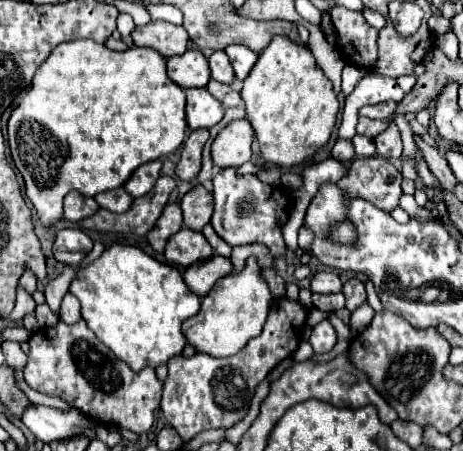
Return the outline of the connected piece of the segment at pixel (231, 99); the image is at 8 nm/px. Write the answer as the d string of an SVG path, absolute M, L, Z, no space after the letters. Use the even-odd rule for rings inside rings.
M210 79L210 83L206 85L206 89L208 89L224 107L236 107L236 105L242 103L240 93L238 93L232 85L224 85L224 83L218 83L218 81Z

